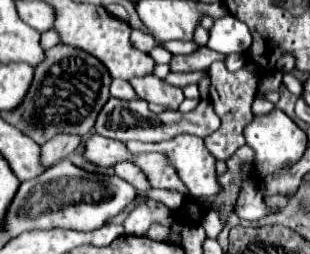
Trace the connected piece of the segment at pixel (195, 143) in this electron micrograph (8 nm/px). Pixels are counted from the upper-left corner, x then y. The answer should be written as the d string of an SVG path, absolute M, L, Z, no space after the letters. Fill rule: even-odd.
M182 134L182 136L176 136L176 138L166 140L166 142L158 142L158 144L128 142L126 148L128 148L130 154L148 154L148 152L164 154L172 162L172 168L176 170L178 178L184 182L184 186L188 190L188 196L196 202L202 200L202 198L212 198L214 194L220 194L220 182L218 182L218 174L216 174L216 158L212 158L212 154L208 154L208 148L206 148L204 140L198 138L198 136Z

